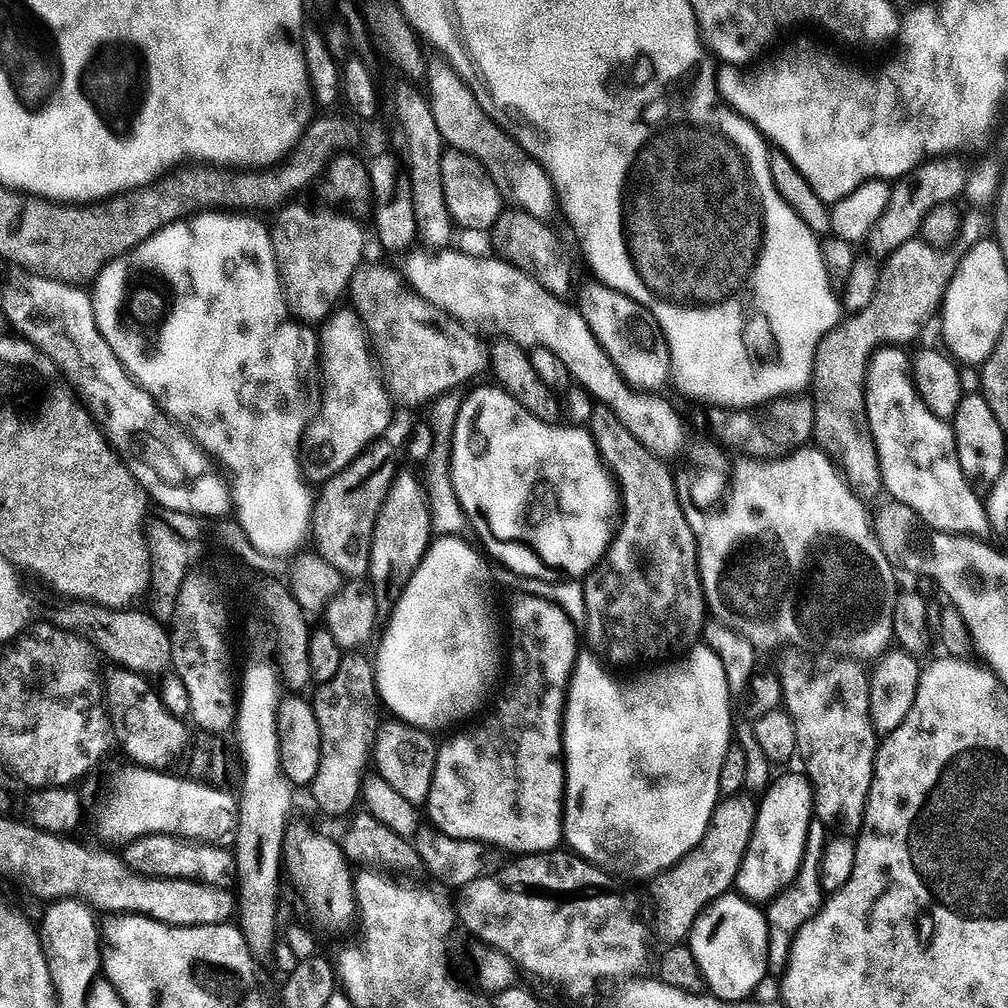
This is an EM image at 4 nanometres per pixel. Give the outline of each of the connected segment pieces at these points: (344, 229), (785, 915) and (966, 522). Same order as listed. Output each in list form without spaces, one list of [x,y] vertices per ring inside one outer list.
[[[296,203],[285,205],[275,215],[276,222],[273,222],[270,230],[271,244],[280,266],[289,315],[304,324],[320,324],[325,321],[326,316],[316,312],[312,304],[324,304],[328,312],[335,309],[361,267],[364,234],[359,225],[361,223],[351,215],[330,210],[310,210]]]
[[[813,818],[808,831],[806,850],[802,858],[802,866],[798,870],[796,880],[789,888],[785,888],[766,908],[768,918],[768,971],[776,978],[783,977],[788,970],[788,959],[792,956],[792,947],[800,928],[813,920],[824,907],[826,893],[821,880],[821,868],[824,864],[826,848],[824,843],[830,835],[829,829],[818,819]]]
[[[885,346],[875,352],[868,366],[866,410],[872,437],[878,450],[884,488],[892,495],[889,497],[895,503],[910,506],[910,510],[920,515],[921,521],[929,529],[937,532],[951,532],[957,536],[987,537],[987,532],[990,532],[988,509],[985,501],[964,477],[956,449],[956,431],[952,429],[949,421],[936,417],[927,408],[926,402],[920,397],[916,388],[913,373],[910,371],[910,356],[908,358],[904,352],[907,351],[900,346]]]

